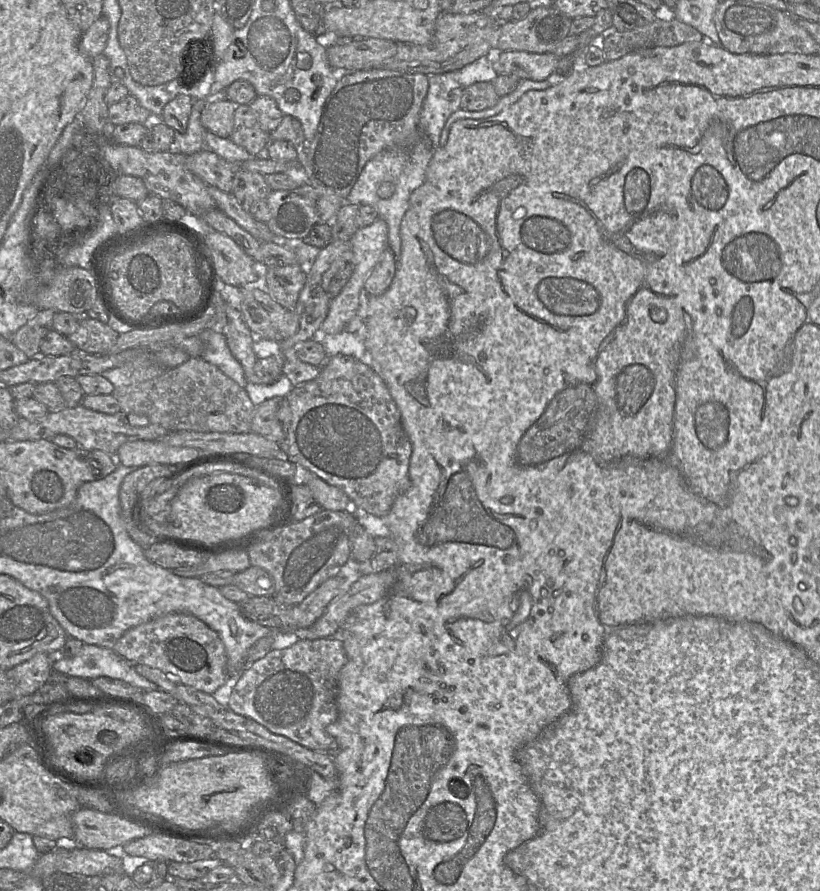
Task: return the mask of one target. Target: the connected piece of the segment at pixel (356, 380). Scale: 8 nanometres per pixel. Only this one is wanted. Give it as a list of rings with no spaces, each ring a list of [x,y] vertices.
[[[351,356],[325,358],[319,376],[300,384],[283,398],[279,420],[285,431],[280,448],[292,463],[304,467],[330,485],[340,488],[352,501],[356,512],[385,517],[397,497],[411,486],[409,464],[412,444],[391,393],[369,362]]]

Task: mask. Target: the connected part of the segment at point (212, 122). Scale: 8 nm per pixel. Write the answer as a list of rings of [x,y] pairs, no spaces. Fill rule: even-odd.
[[[226,99],[206,104],[200,116],[202,127],[220,138],[229,138],[233,131],[236,106]]]

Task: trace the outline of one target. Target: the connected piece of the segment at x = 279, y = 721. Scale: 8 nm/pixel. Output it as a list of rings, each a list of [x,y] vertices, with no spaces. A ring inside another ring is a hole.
[[[338,638],[301,639],[287,648],[272,649],[235,677],[227,706],[274,734],[328,754],[338,748],[327,728],[338,716],[338,680],[345,662],[345,648]]]

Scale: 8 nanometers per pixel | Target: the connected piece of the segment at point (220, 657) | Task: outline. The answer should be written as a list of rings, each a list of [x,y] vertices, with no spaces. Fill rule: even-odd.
[[[171,613],[128,630],[113,650],[130,664],[161,670],[180,683],[214,694],[228,679],[228,658],[219,635],[193,615]]]

